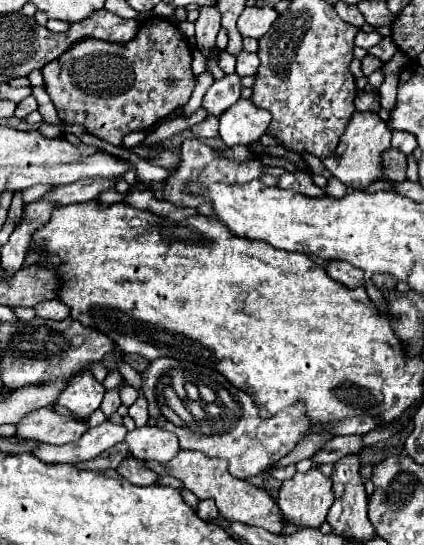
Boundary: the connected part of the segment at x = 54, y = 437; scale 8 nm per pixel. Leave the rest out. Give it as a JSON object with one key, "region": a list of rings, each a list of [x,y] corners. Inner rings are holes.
{"region":[[[43,406],[41,410],[33,410],[27,414],[17,426],[19,438],[29,438],[45,444],[67,444],[75,442],[89,426],[75,420],[65,418],[53,410],[53,406]]]}

